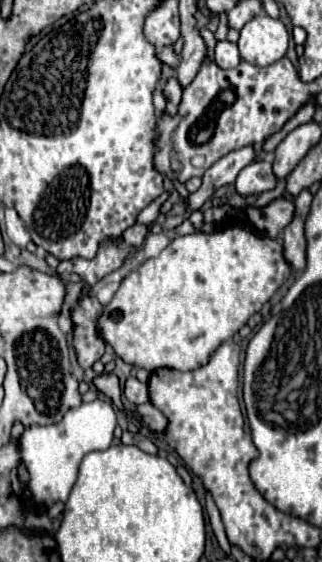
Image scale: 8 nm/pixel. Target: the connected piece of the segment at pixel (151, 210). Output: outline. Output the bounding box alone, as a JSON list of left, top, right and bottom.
[137,191,169,225]

